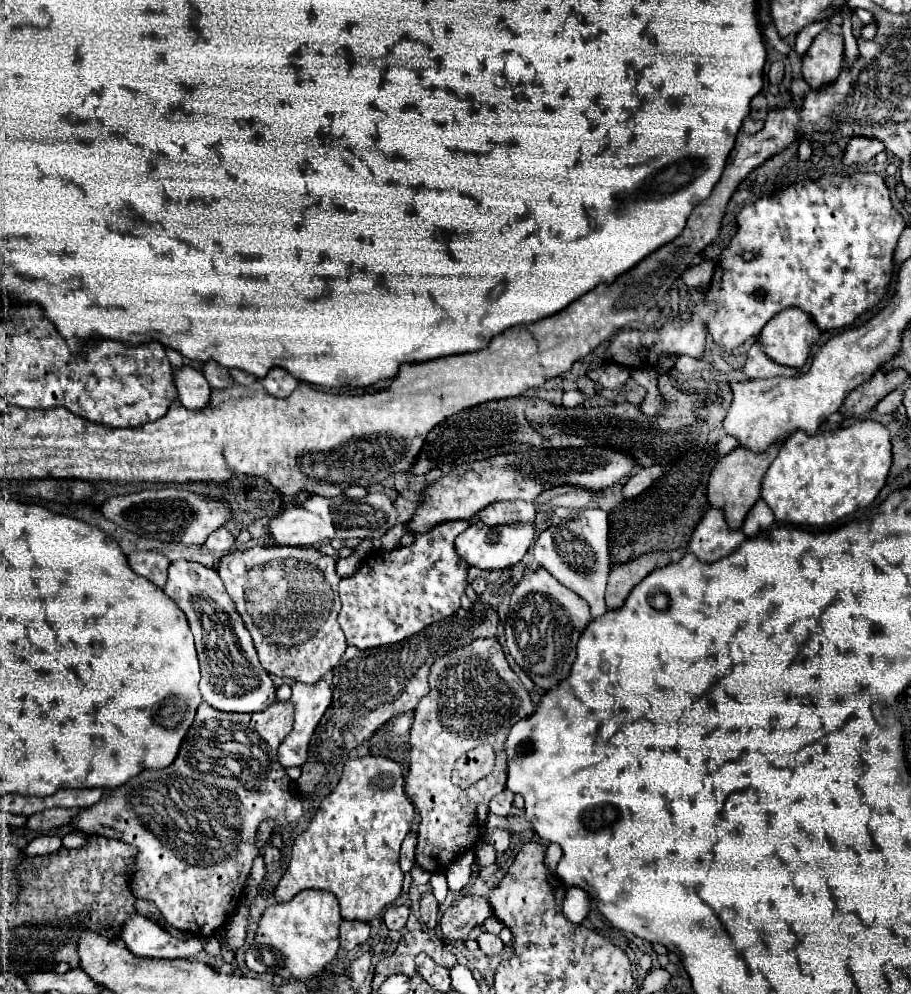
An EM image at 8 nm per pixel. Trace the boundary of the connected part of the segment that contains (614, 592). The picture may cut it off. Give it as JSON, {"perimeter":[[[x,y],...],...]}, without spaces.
{"perimeter":[[[652,551],[644,553],[640,557],[634,557],[626,563],[614,565],[610,579],[608,579],[608,589],[606,589],[606,603],[610,609],[618,609],[628,593],[656,567],[662,567],[670,563],[670,553],[666,551]]]}

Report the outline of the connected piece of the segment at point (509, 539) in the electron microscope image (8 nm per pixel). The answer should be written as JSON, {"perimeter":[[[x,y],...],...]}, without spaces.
{"perimeter":[[[472,523],[462,535],[456,537],[456,551],[472,567],[480,567],[488,571],[506,569],[516,565],[524,557],[524,553],[528,551],[534,539],[534,533],[536,533],[536,523],[512,523],[512,525],[498,525],[498,527]]]}

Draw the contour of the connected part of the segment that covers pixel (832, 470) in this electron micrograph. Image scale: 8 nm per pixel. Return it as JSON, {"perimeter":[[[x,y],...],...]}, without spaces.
{"perimeter":[[[866,419],[850,427],[840,427],[818,435],[806,435],[804,431],[796,431],[786,439],[778,457],[772,461],[762,483],[762,499],[774,511],[778,521],[800,523],[800,525],[826,525],[826,523],[834,523],[844,515],[850,515],[858,509],[872,505],[872,501],[886,485],[890,467],[892,467],[890,433],[878,421]]]}

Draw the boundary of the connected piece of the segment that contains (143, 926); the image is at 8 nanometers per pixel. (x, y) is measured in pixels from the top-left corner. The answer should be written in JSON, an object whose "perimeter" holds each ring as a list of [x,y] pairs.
{"perimeter":[[[130,915],[130,919],[122,927],[124,943],[130,951],[138,957],[152,957],[152,959],[190,959],[202,951],[200,939],[180,941],[158,927],[144,915]]]}

